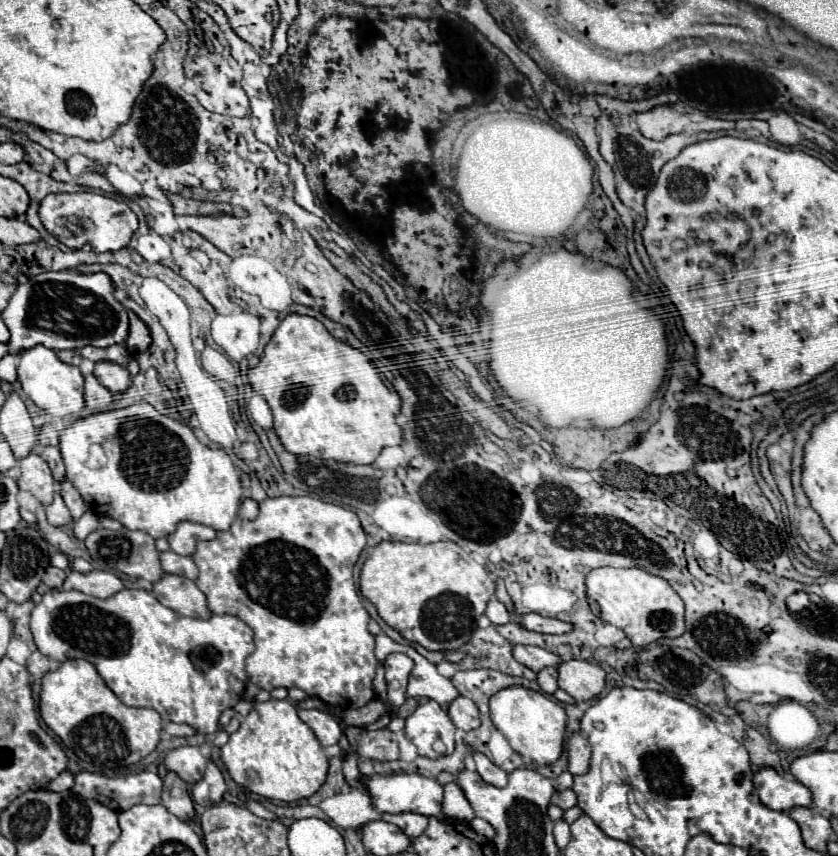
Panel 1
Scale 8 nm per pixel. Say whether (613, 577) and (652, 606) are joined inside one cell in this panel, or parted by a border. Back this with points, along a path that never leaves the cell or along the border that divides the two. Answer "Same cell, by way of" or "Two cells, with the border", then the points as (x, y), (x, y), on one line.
Same cell, by way of (632, 585)

